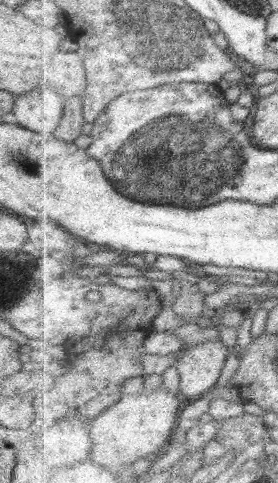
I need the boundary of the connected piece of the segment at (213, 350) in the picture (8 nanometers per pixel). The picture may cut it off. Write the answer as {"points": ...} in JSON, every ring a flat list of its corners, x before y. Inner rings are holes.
{"points":[[220,342,188,345,180,353,176,364,180,370,180,390,193,402,206,397,222,378,228,354,233,349]]}

